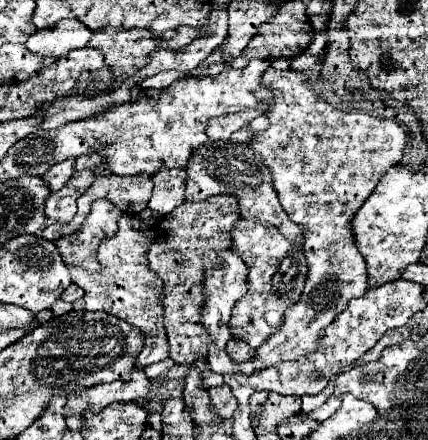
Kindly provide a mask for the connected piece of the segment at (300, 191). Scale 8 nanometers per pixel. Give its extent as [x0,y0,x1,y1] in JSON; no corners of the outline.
[207,68,407,374]

